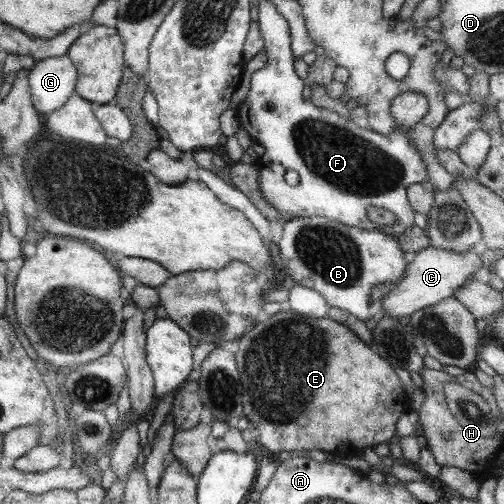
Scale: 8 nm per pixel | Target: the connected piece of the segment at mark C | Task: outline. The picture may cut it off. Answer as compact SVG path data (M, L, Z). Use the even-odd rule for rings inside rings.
M431 246L422 248L410 255L406 272L394 285L395 290L388 292L381 299L385 316L399 320L425 306L433 306L445 298L453 297L455 290L459 290L468 280L482 274L480 255L473 249L458 253Z

